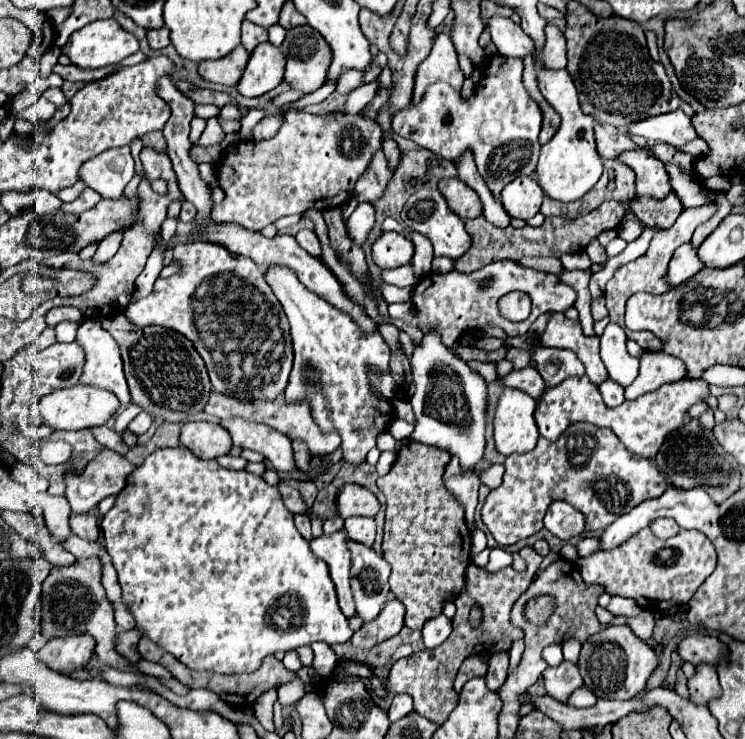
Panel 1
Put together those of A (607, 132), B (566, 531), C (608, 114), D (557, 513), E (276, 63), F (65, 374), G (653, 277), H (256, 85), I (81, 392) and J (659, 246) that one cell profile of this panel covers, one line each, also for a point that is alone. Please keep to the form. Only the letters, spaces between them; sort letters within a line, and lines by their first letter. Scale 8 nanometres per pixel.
A
B D
C
E H
F
G J
I

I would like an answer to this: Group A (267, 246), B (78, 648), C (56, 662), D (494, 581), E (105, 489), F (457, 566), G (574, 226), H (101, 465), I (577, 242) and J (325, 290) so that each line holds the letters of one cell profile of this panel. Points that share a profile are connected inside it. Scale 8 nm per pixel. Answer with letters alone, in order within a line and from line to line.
A J
B C
D
E H
F
G I

